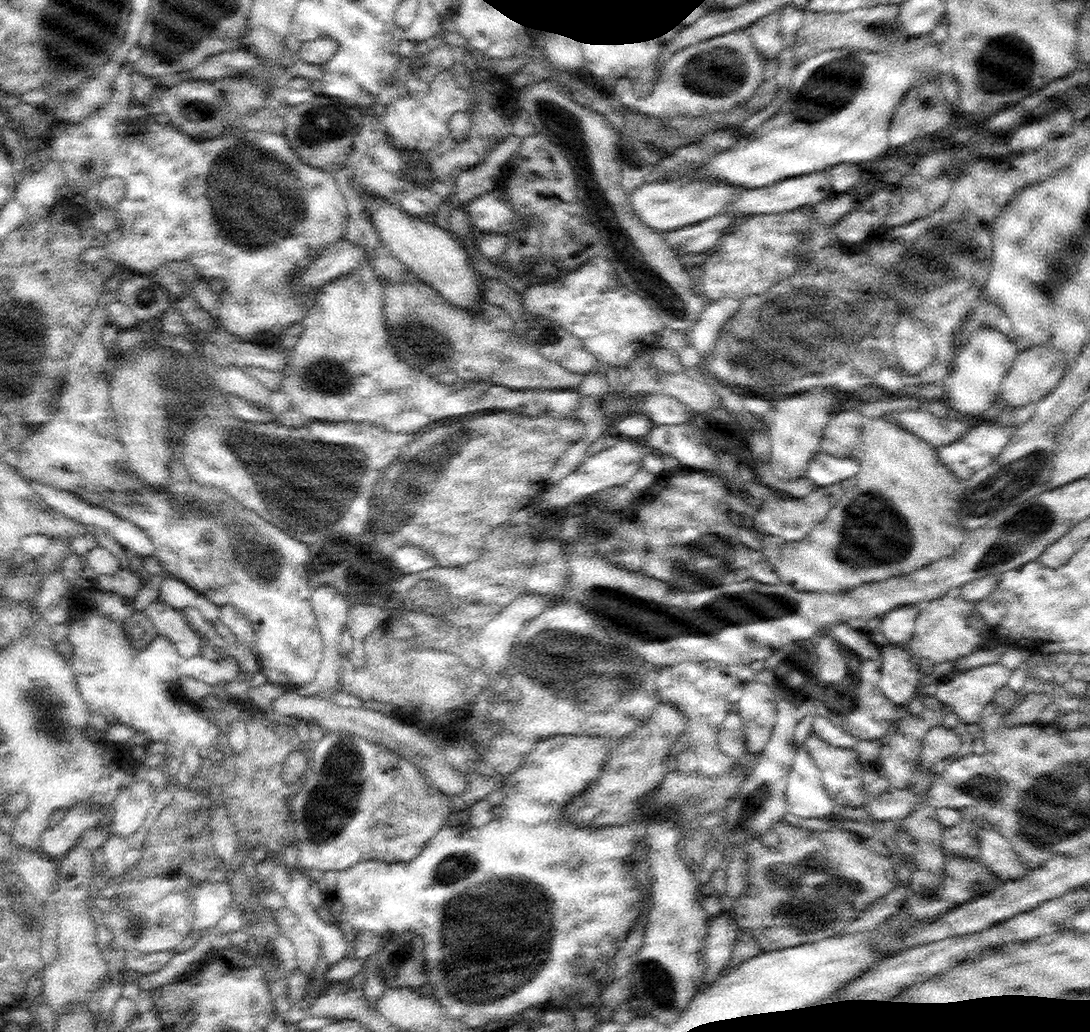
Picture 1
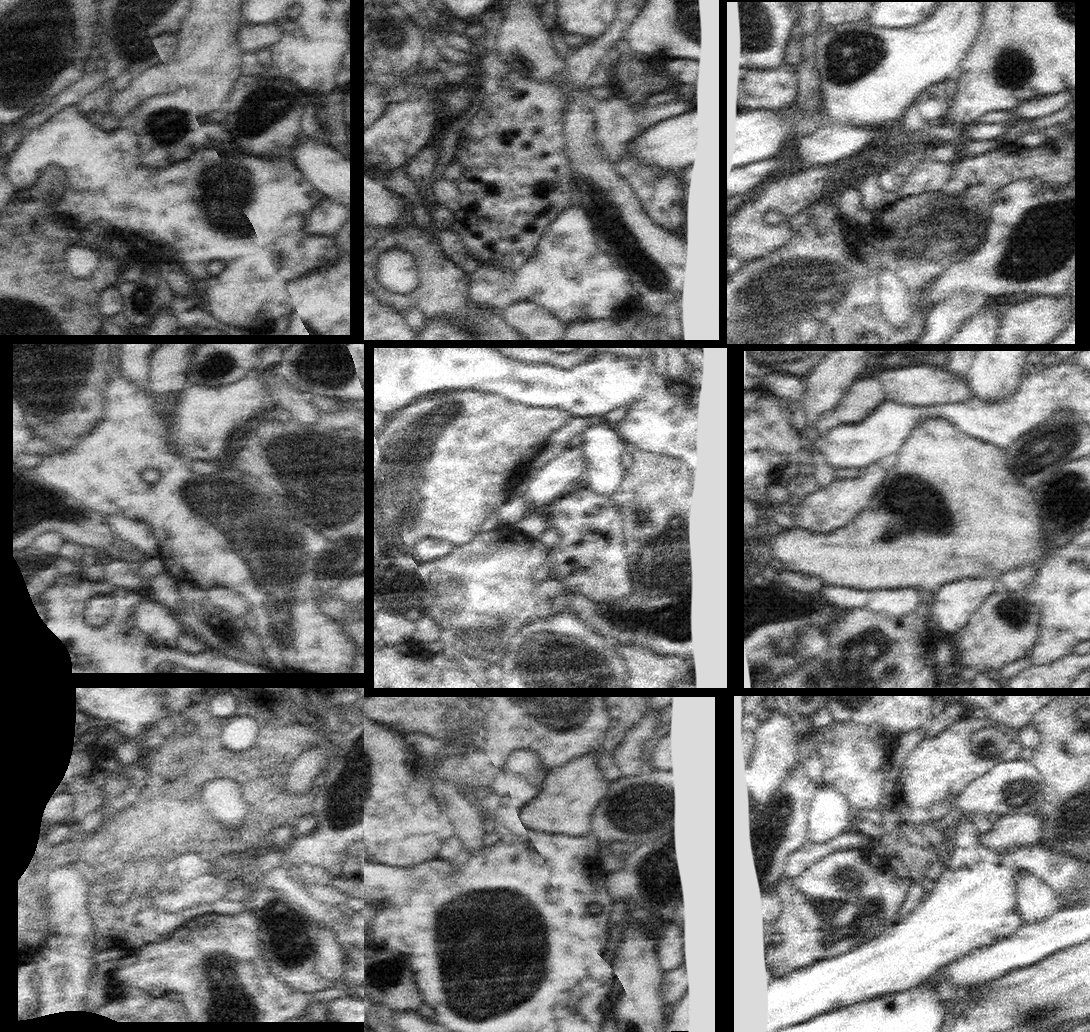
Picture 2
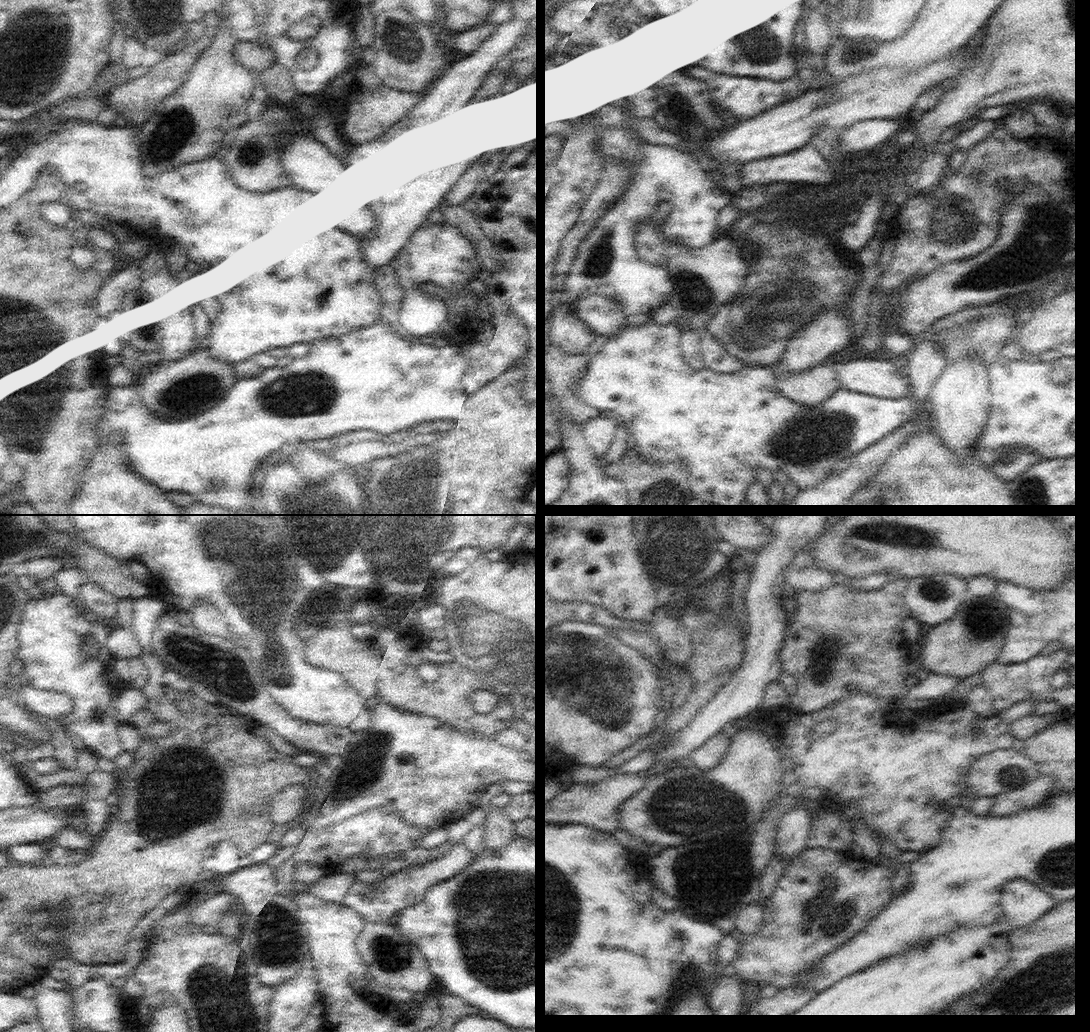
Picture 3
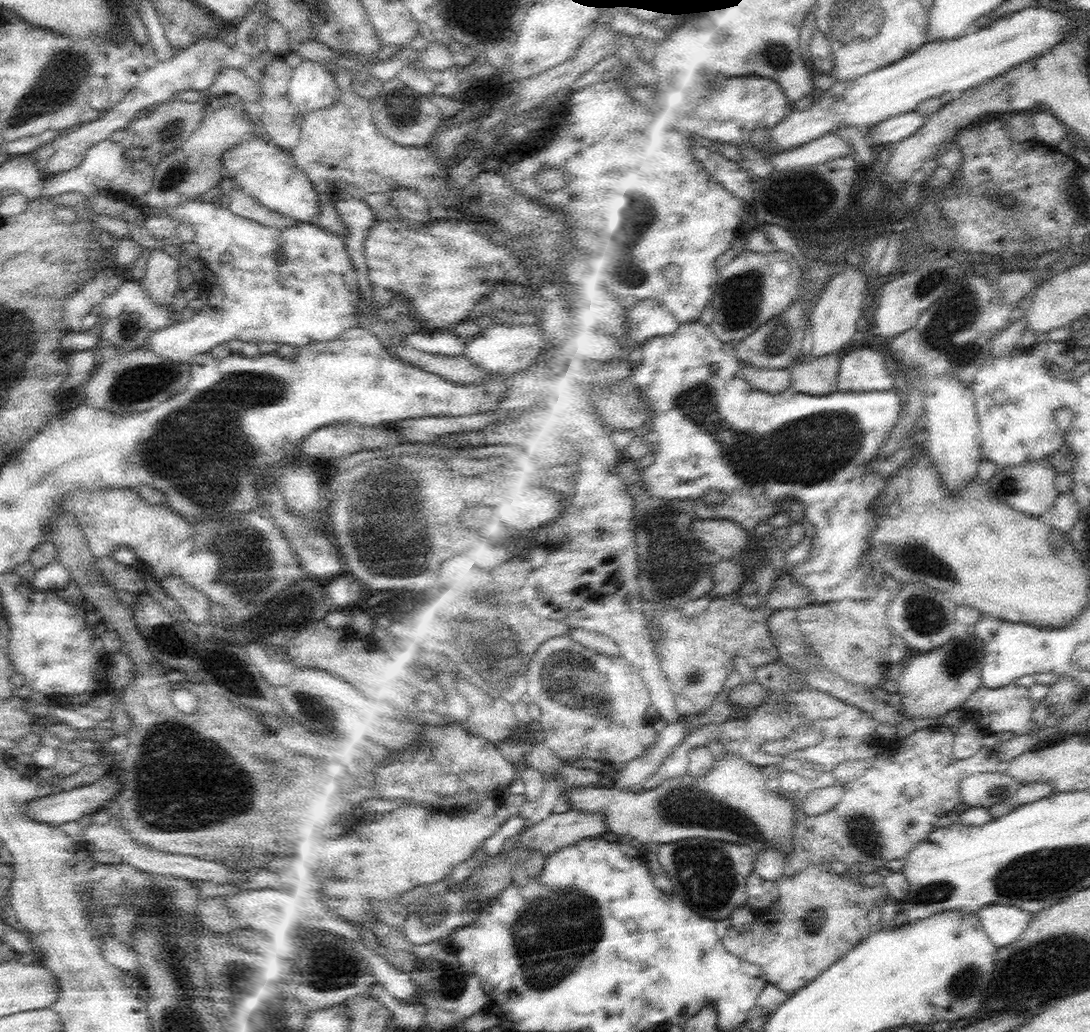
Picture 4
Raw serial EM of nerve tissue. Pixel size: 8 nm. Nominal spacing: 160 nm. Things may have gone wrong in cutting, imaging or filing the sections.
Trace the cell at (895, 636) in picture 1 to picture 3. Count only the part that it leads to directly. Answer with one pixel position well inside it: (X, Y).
(932, 599)

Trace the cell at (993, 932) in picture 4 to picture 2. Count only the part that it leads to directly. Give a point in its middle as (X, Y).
(1036, 900)

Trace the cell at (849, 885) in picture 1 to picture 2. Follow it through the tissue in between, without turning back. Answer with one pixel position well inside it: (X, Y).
(851, 898)

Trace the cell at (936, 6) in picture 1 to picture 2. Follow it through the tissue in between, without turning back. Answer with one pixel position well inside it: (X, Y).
(897, 7)

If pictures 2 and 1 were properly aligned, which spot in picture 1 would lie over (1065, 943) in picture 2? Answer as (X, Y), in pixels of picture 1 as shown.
(1064, 923)

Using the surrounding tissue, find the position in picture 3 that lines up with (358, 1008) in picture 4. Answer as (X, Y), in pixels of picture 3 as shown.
(298, 990)

